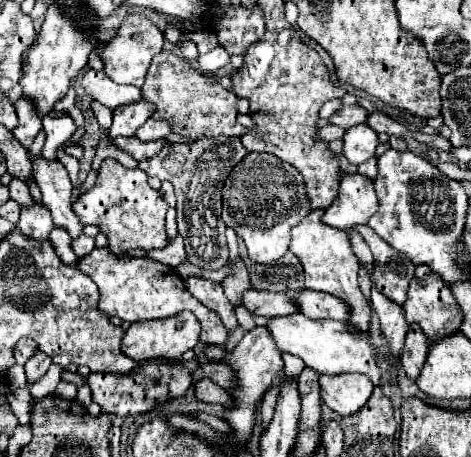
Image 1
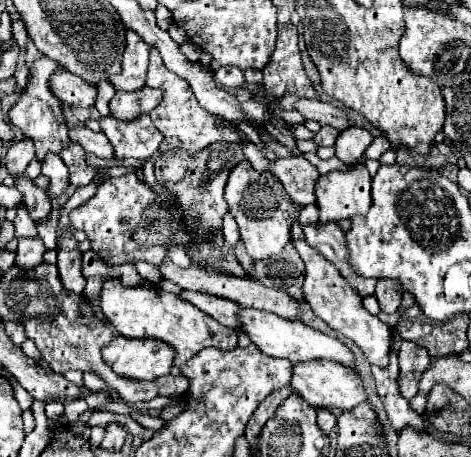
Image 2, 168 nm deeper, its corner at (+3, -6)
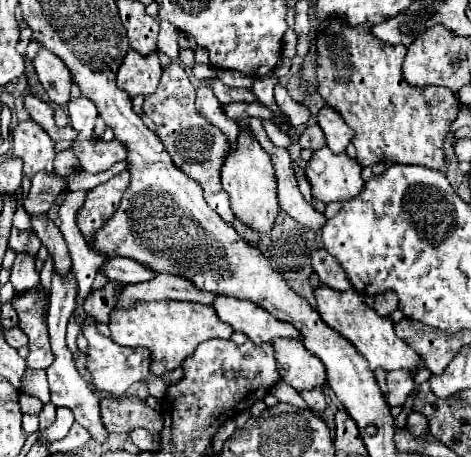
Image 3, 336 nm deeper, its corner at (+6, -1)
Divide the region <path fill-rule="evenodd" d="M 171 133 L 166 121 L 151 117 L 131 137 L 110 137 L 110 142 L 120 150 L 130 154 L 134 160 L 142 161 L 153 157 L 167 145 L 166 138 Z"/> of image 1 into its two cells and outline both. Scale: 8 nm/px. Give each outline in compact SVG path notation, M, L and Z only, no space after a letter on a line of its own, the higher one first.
M151 117L136 131L135 138L142 142L151 142L153 140L166 139L170 133L170 125L166 121L156 120Z
M135 135L131 137L110 137L110 142L138 161L153 157L160 152L164 145L168 144L166 139L142 142L135 138Z

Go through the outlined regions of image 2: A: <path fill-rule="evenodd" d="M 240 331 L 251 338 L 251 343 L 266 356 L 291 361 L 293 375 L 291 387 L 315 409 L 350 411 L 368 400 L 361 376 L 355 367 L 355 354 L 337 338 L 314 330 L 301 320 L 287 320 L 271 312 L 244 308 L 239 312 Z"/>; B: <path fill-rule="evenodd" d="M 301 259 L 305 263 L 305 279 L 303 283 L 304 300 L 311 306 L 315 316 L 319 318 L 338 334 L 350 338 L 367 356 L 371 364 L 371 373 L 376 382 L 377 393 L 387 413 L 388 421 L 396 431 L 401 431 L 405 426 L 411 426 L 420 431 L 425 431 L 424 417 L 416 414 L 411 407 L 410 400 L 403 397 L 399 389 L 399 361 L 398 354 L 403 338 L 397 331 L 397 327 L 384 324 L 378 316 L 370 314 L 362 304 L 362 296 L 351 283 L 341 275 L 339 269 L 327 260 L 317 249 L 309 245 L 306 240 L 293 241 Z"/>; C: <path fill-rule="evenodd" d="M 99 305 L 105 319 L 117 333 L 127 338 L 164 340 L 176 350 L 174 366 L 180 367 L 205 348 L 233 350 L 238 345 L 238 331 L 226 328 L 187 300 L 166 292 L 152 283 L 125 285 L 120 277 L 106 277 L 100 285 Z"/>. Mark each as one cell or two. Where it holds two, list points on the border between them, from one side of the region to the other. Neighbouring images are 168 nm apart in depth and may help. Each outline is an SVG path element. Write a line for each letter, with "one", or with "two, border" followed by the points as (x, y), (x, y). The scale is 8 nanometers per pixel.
A: two, border (293, 364), (330, 359), (354, 371)
B: two, border (390, 327), (391, 342), (387, 354), (387, 364), (384, 366), (371, 365)
C: one

